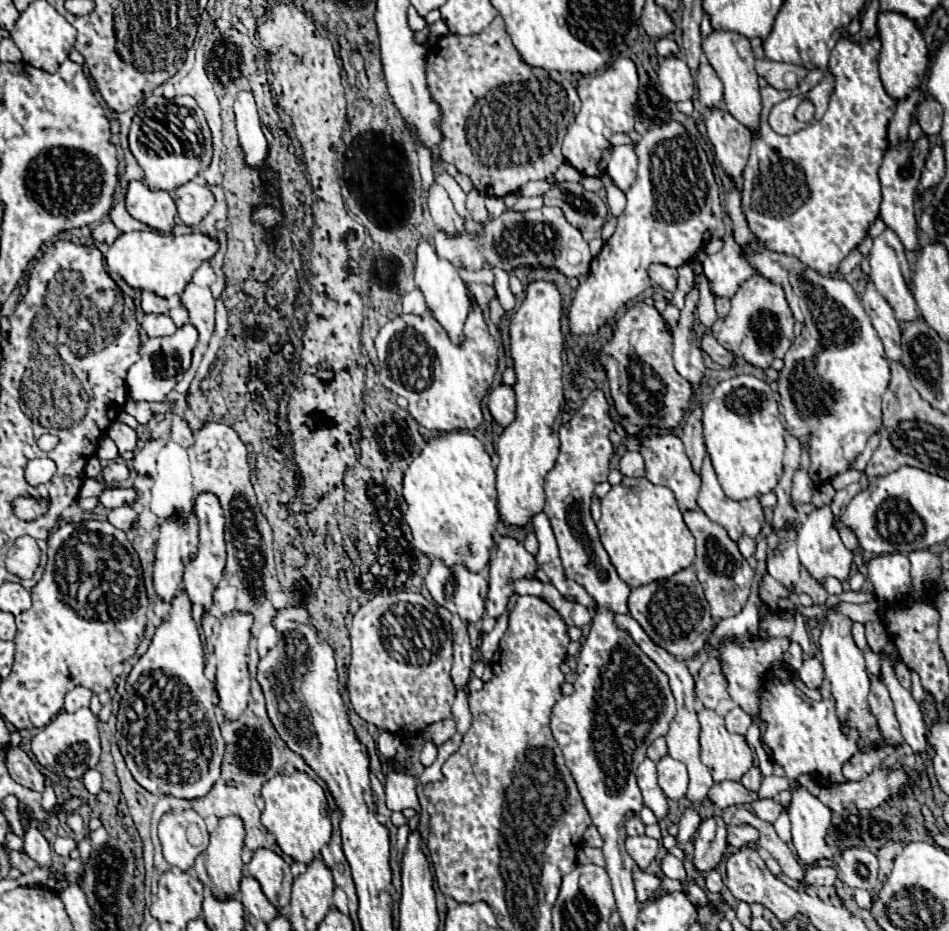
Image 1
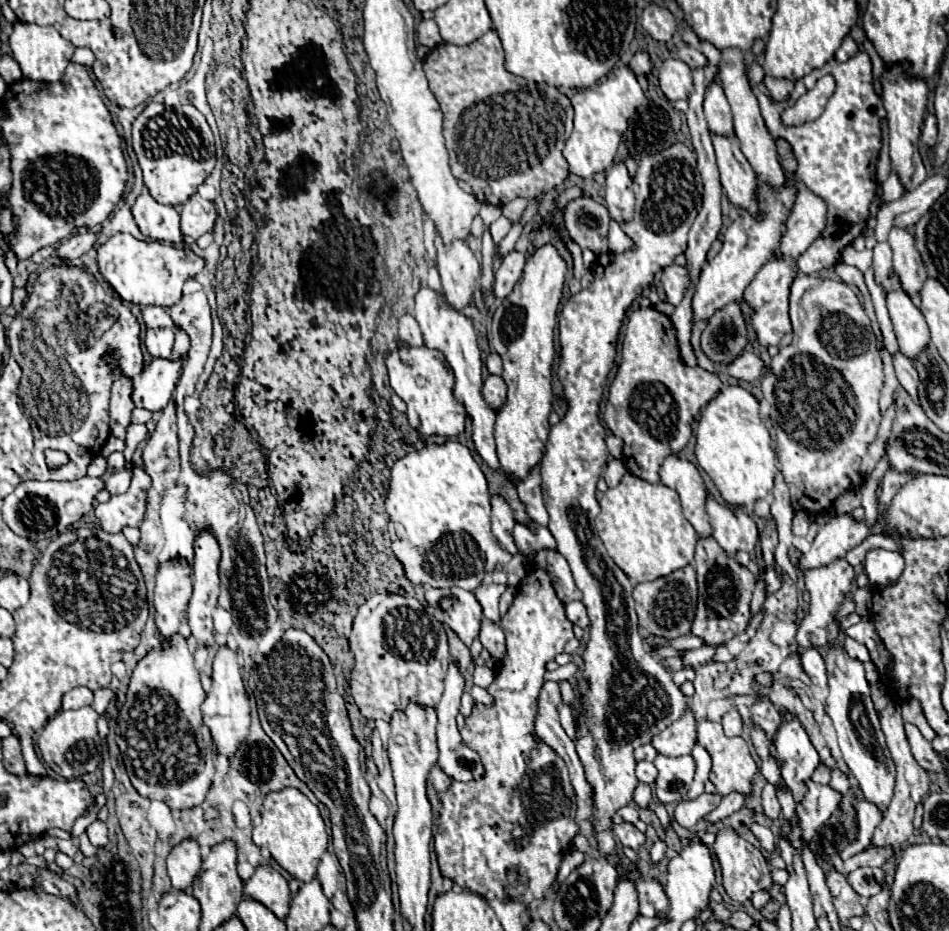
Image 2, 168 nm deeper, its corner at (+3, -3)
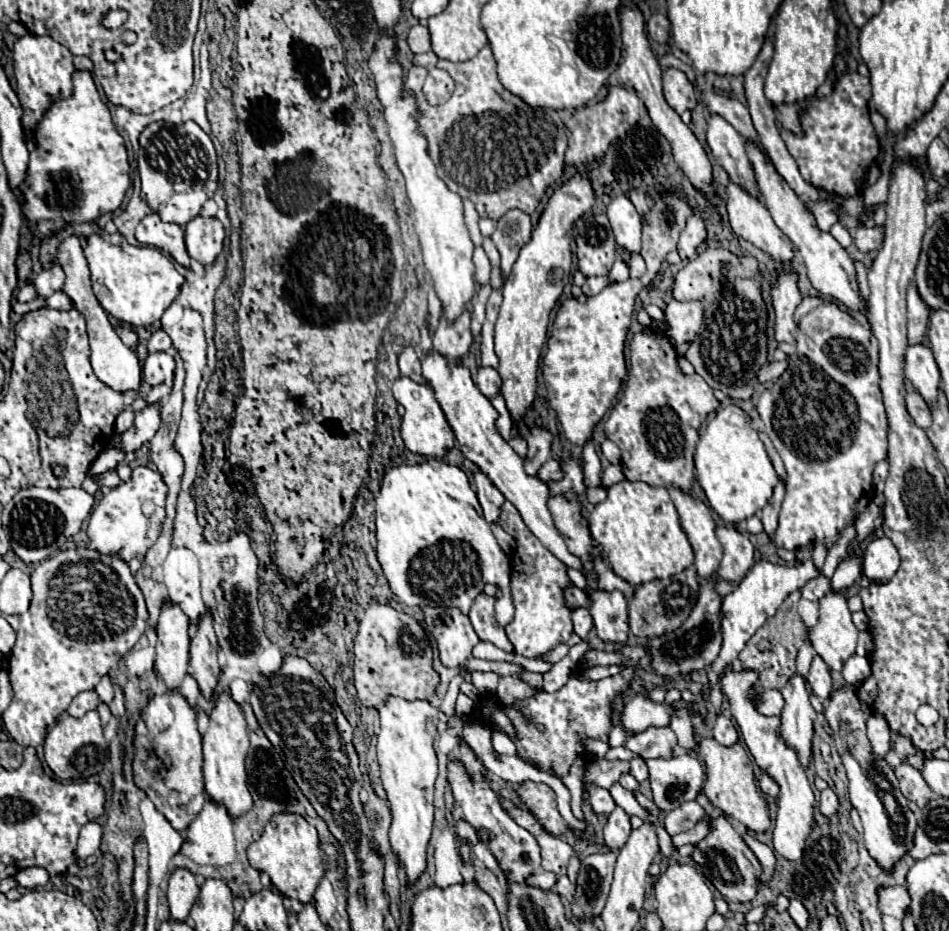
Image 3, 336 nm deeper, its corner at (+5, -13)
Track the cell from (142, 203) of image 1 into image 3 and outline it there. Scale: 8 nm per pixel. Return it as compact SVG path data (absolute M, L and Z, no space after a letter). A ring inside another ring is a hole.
M153 212L145 216L139 226L137 226L137 240L149 246L155 246L163 252L169 252L179 264L189 268L191 258L185 250L185 240L183 240L183 228L177 224L165 224L161 218Z

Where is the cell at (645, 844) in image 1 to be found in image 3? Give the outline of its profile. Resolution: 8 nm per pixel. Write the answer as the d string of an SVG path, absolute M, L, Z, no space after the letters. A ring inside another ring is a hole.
M615 806L615 810L607 816L607 824L603 828L603 836L605 836L605 844L609 848L619 850L625 844L625 838L629 838L631 834L631 824L629 824L629 816L625 814L623 808Z

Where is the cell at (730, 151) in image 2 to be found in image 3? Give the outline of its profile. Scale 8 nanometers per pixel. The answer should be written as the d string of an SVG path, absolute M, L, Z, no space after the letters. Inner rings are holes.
M729 184L727 186L727 212L729 212L729 220L733 226L733 232L739 234L741 238L749 240L751 244L755 244L757 248L761 248L765 254L769 254L777 264L791 264L795 260L795 246L793 242L777 228L777 224L773 222L769 210L755 200L753 196L745 194L745 190L741 190L737 184Z

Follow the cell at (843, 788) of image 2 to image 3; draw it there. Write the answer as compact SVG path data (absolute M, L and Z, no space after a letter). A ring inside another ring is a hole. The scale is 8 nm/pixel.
M825 788L819 796L819 804L817 804L817 810L825 816L825 818L831 818L837 814L837 808L839 808L839 800L837 800L837 794L831 790L831 788Z

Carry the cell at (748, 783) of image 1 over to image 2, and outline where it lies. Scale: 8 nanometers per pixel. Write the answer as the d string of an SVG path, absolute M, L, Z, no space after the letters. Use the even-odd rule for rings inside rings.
M731 792L721 800L721 804L715 808L715 812L709 812L705 818L711 822L721 822L727 816L731 816L733 812L737 812L743 804L745 804L745 796L741 792Z

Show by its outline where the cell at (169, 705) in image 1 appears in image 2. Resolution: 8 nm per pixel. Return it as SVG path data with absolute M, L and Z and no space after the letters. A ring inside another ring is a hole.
M179 632L167 638L161 648L153 648L143 660L137 662L129 682L127 704L123 706L117 718L119 736L115 736L115 742L121 750L129 780L143 798L161 800L169 808L179 810L203 804L215 776L215 746L201 712L205 696L207 694L201 688L199 672L193 664L193 654L187 646L187 638L181 636Z

